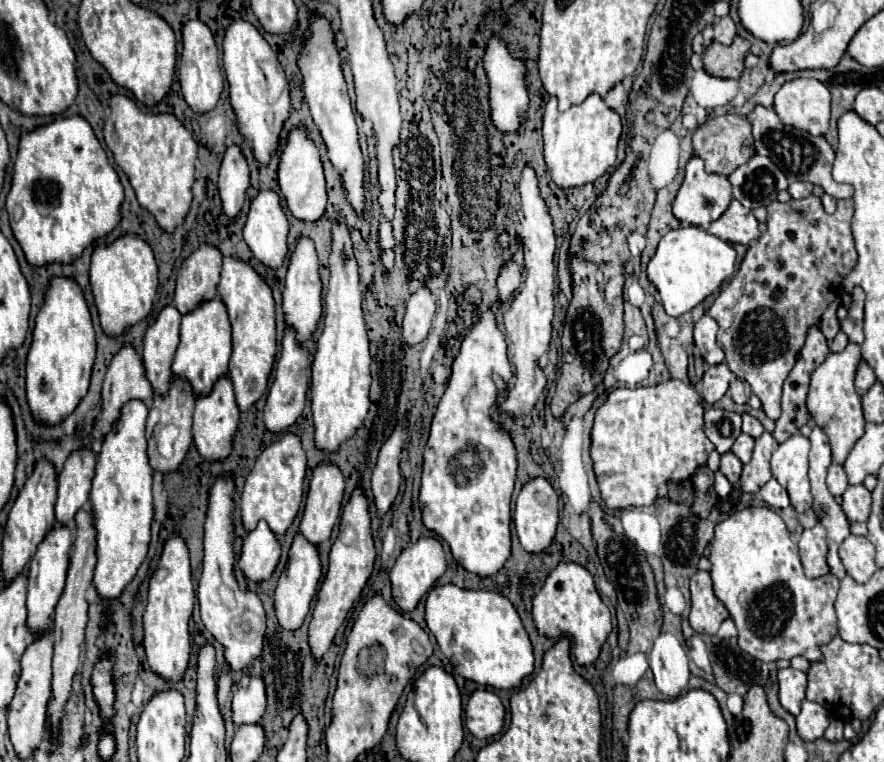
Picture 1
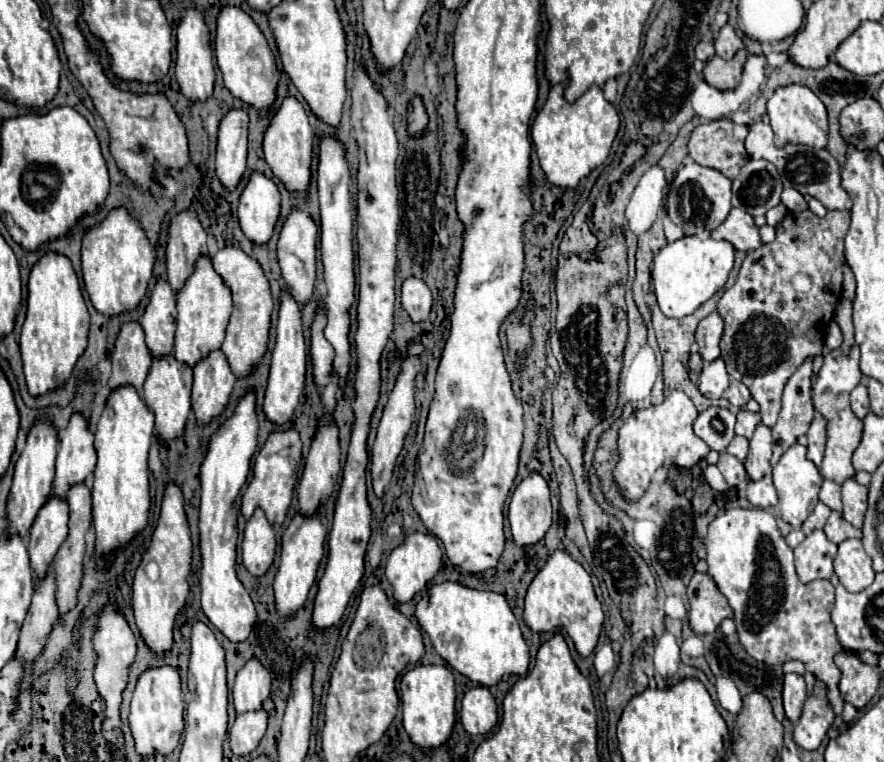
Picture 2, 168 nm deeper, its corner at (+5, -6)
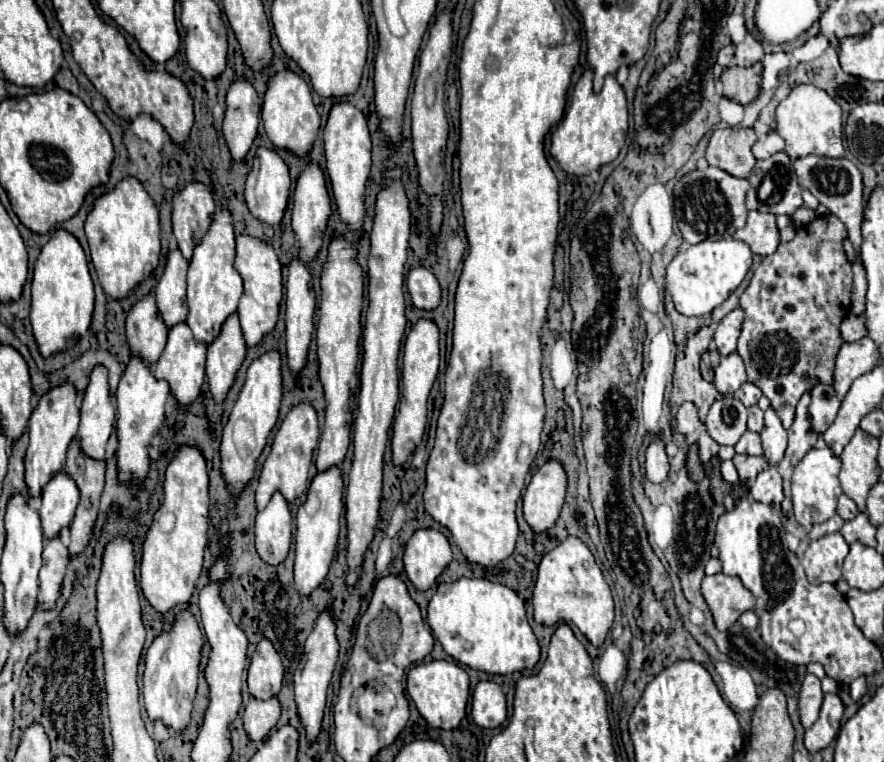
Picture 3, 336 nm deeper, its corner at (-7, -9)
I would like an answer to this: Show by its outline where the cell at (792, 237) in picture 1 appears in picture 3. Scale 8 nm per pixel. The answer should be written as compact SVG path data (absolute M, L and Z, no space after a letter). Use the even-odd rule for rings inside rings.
M835 216L815 218L811 224L797 230L795 238L787 244L779 244L775 254L765 256L755 270L747 290L741 296L741 308L745 310L745 320L737 344L737 354L745 362L747 382L755 382L761 392L771 400L773 410L779 414L785 428L791 428L795 406L801 394L815 384L831 384L835 356L843 344L839 334L839 324L851 306L853 272L851 264L843 252L843 240L847 238L847 228Z

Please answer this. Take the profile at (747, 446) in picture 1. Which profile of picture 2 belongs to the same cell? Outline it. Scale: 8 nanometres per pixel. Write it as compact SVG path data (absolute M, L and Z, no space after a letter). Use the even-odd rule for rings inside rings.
M735 437L731 443L729 443L729 447L727 447L727 453L731 453L731 455L735 455L737 459L745 459L747 457L747 451L749 451L749 441L745 439L745 437Z

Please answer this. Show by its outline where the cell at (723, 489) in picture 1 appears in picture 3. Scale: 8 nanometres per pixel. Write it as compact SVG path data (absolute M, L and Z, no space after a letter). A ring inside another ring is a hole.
M727 460L727 462L721 464L721 474L723 474L723 480L729 482L729 484L737 484L737 482L739 482L737 470L735 470L735 466L733 466L731 460Z

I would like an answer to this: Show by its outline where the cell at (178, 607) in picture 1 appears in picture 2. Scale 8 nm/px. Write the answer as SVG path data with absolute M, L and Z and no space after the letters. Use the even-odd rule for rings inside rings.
M167 485L163 503L161 503L161 513L159 521L153 529L151 535L151 545L145 551L135 577L133 577L133 611L135 611L135 623L141 631L141 637L145 643L155 651L155 653L165 653L173 645L173 623L175 615L179 609L185 605L187 593L189 593L189 583L187 575L191 571L191 553L193 553L193 543L191 543L191 533L187 525L187 515L185 515L185 499L181 493L179 485ZM157 563L159 575L157 579L151 579L145 571L145 565Z

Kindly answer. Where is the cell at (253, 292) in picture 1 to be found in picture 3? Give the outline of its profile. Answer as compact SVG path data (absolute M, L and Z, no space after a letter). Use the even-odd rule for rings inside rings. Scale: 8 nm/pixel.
M237 236L235 248L235 270L241 274L245 292L239 302L239 320L245 344L249 348L257 346L265 334L269 334L277 320L279 320L279 304L283 298L283 284L281 284L281 264L275 250L253 236Z

